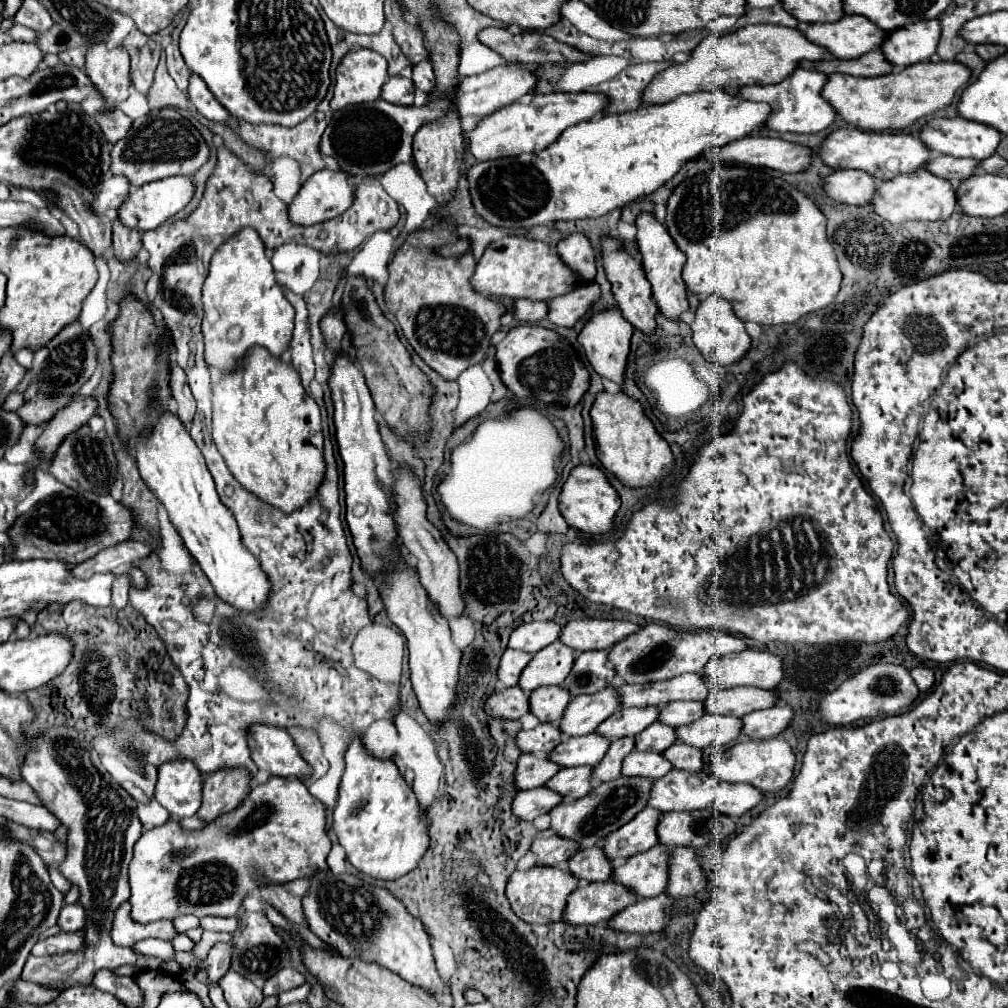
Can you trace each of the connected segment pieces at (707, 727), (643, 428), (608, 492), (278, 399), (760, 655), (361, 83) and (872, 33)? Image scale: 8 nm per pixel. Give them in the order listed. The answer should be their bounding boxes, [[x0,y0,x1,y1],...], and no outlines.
[[675,714,741,748],[591,390,673,488],[559,464,621,534],[211,346,325,512],[703,648,783,690],[331,48,387,110],[805,16,885,58]]

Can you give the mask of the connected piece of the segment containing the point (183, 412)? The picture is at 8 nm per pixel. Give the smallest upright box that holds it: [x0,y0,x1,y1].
[171,364,195,426]

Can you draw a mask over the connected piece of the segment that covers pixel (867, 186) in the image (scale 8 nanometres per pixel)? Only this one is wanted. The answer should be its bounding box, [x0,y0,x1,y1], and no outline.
[823,170,877,206]

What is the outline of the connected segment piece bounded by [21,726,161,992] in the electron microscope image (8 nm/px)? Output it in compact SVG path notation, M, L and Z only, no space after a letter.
M57 726L45 732L43 748L31 746L21 768L23 780L33 788L41 804L67 828L67 856L59 864L59 872L79 888L79 904L85 908L83 946L77 952L61 956L31 956L21 978L53 990L71 986L89 986L101 968L119 968L125 964L137 970L157 970L161 960L119 948L111 940L111 922L115 910L129 900L127 868L133 858L133 846L141 836L137 802L117 786L117 782L99 770L93 746L69 726Z

